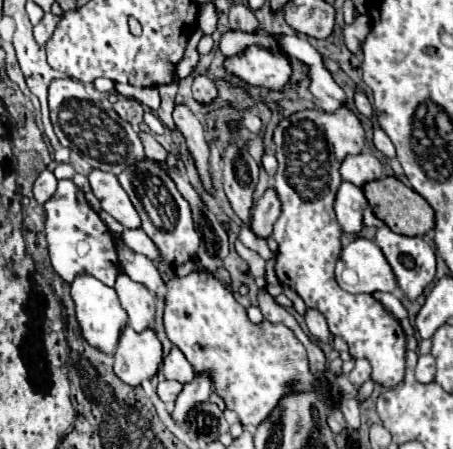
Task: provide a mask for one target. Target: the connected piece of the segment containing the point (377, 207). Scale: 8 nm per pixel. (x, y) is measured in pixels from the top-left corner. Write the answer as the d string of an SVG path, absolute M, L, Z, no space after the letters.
M383 178L383 180L373 180L363 188L365 198L369 200L369 206L373 208L375 216L383 220L393 232L403 234L403 236L423 236L435 226L435 212L429 206L429 202L419 196L415 190L405 186L397 178Z

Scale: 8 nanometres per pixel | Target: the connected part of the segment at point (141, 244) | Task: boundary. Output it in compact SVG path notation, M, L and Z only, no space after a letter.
M123 230L123 238L125 238L125 242L129 244L131 250L147 252L151 260L157 260L157 262L161 260L161 252L157 250L157 246L151 242L151 238L143 230Z

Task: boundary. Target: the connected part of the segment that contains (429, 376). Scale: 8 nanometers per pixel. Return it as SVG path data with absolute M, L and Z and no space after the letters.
M425 354L425 356L419 356L419 362L417 362L417 368L415 368L415 376L419 382L433 382L435 378L435 358L431 354Z

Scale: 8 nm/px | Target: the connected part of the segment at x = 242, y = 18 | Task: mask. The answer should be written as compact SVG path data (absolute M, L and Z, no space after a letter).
M233 4L231 6L231 10L229 10L229 24L231 24L232 30L241 30L241 32L249 32L249 34L261 32L259 20L251 12L251 8L241 6L241 4Z

